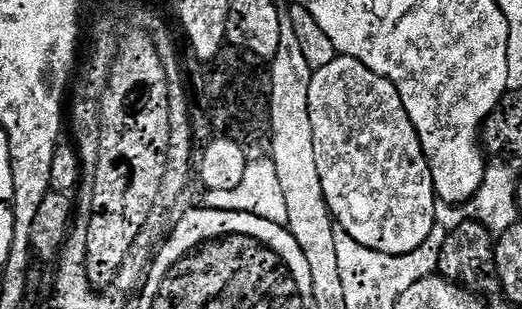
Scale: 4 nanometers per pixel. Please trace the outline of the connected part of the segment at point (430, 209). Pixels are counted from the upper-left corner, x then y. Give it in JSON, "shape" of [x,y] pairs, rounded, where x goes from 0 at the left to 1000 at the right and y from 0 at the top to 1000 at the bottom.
{"shape":[[[648,178],[634,207],[594,246],[590,379],[598,379],[605,547],[613,547],[613,599],[621,612],[621,644],[632,670],[638,718],[653,744],[657,735],[688,799],[709,799],[747,825],[805,806],[820,780],[835,718],[831,589],[808,460],[755,265],[674,184]]]}

